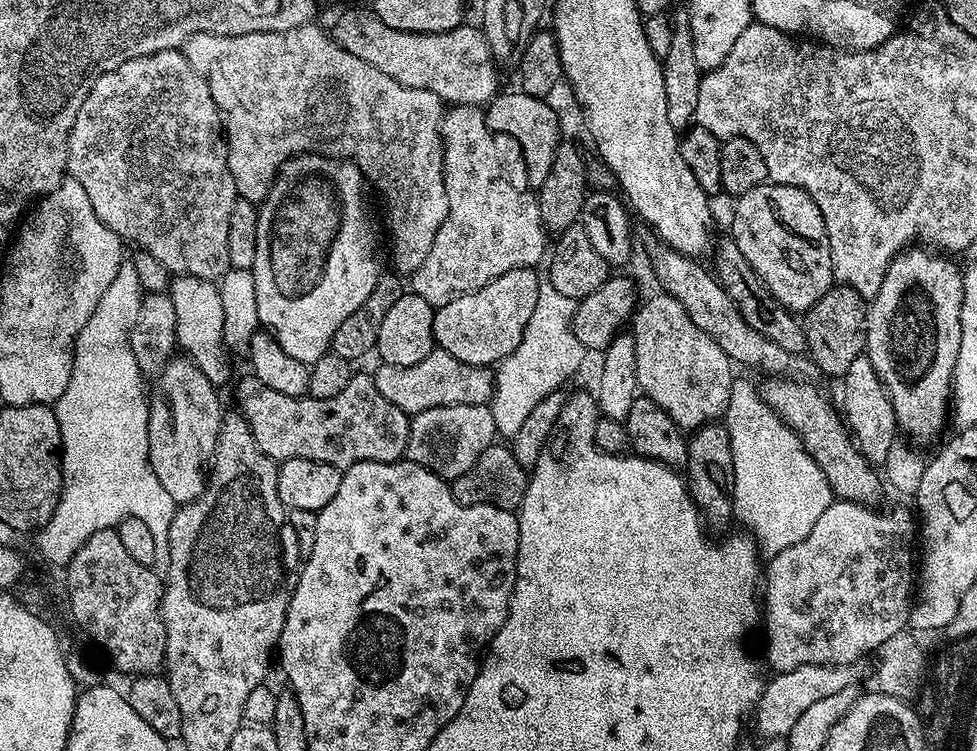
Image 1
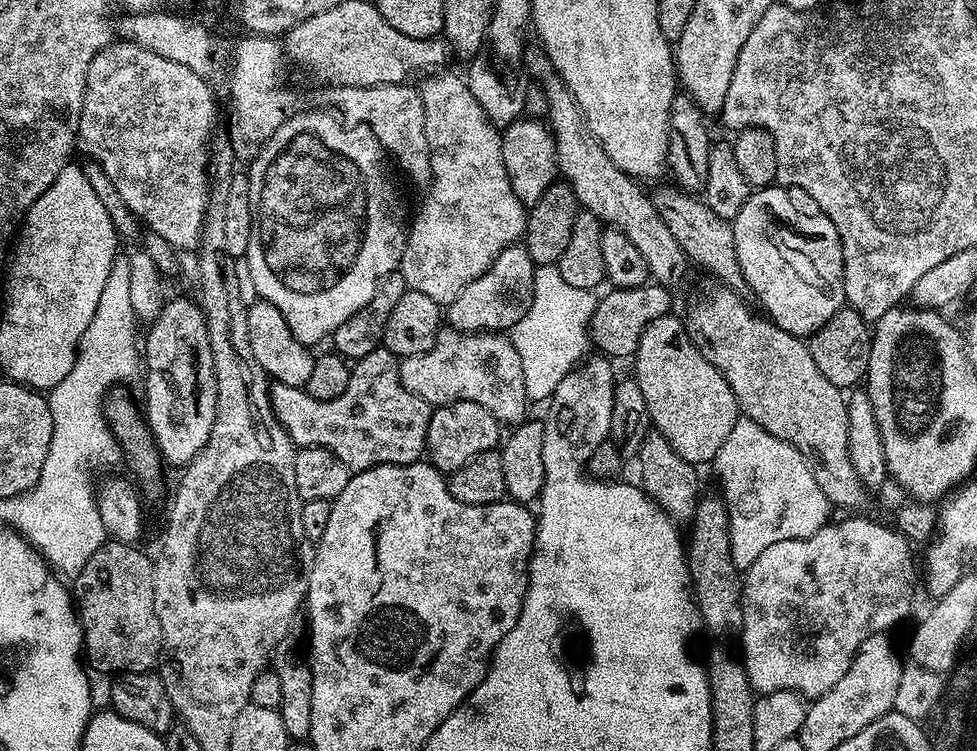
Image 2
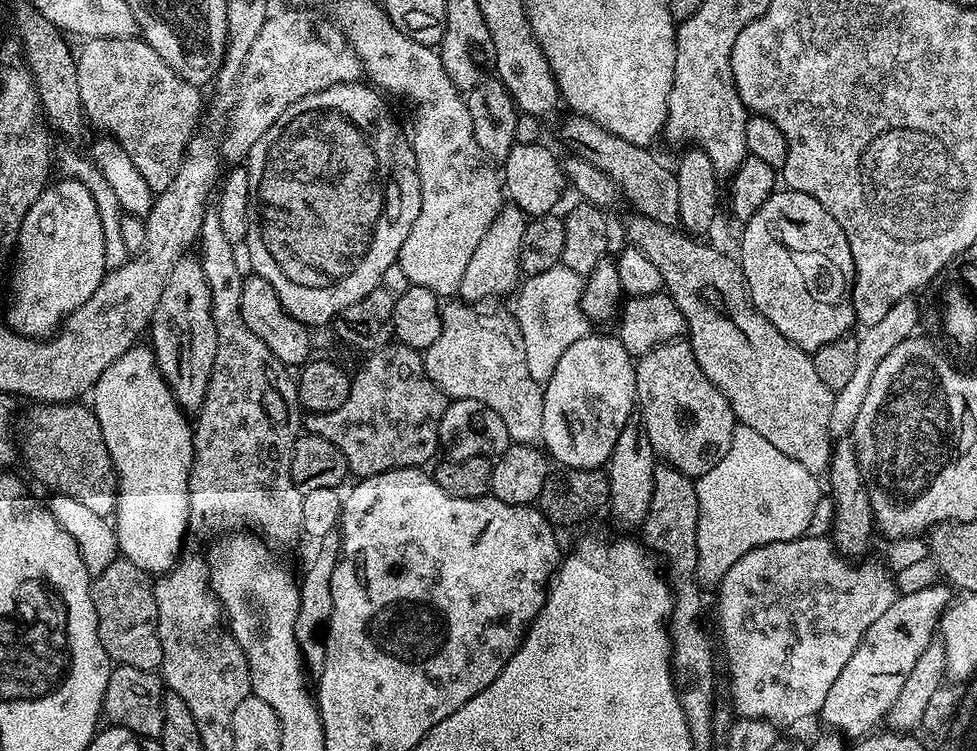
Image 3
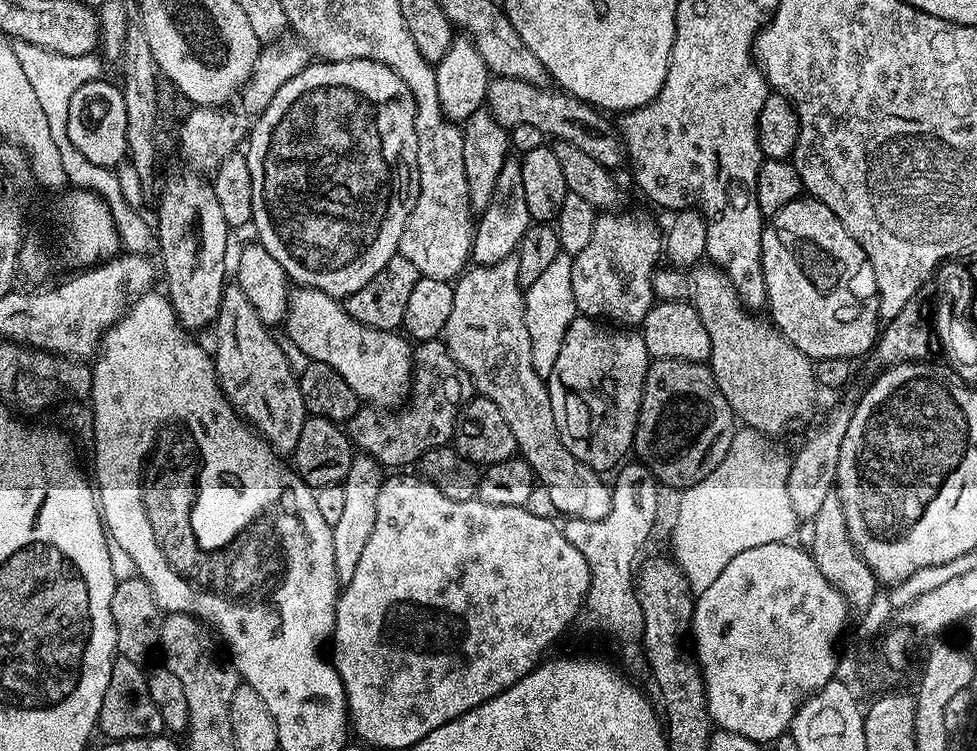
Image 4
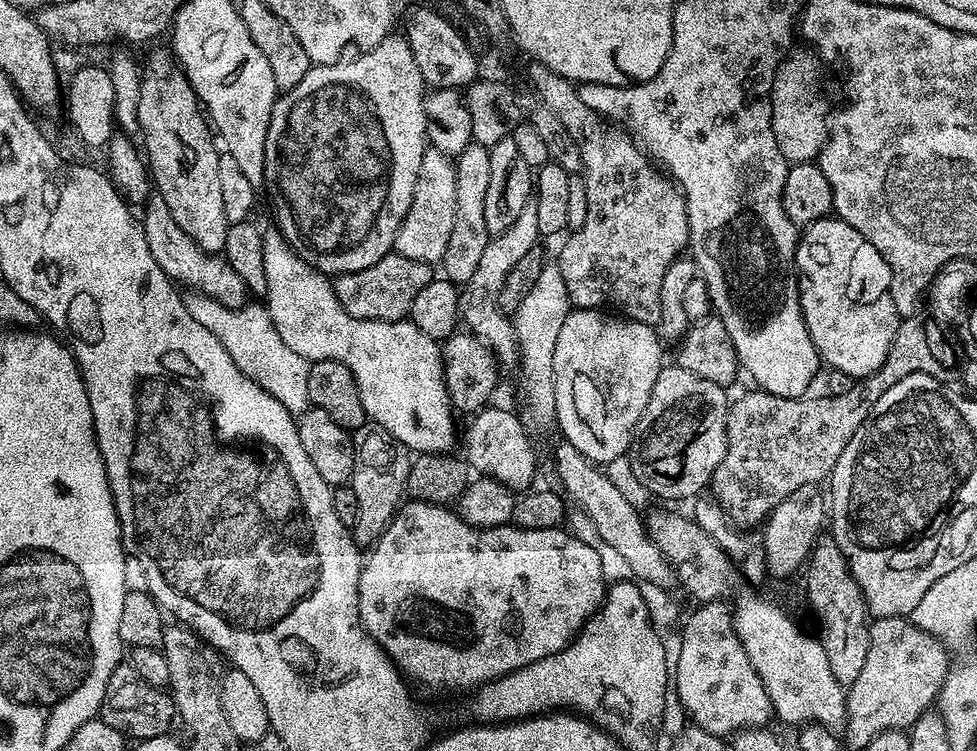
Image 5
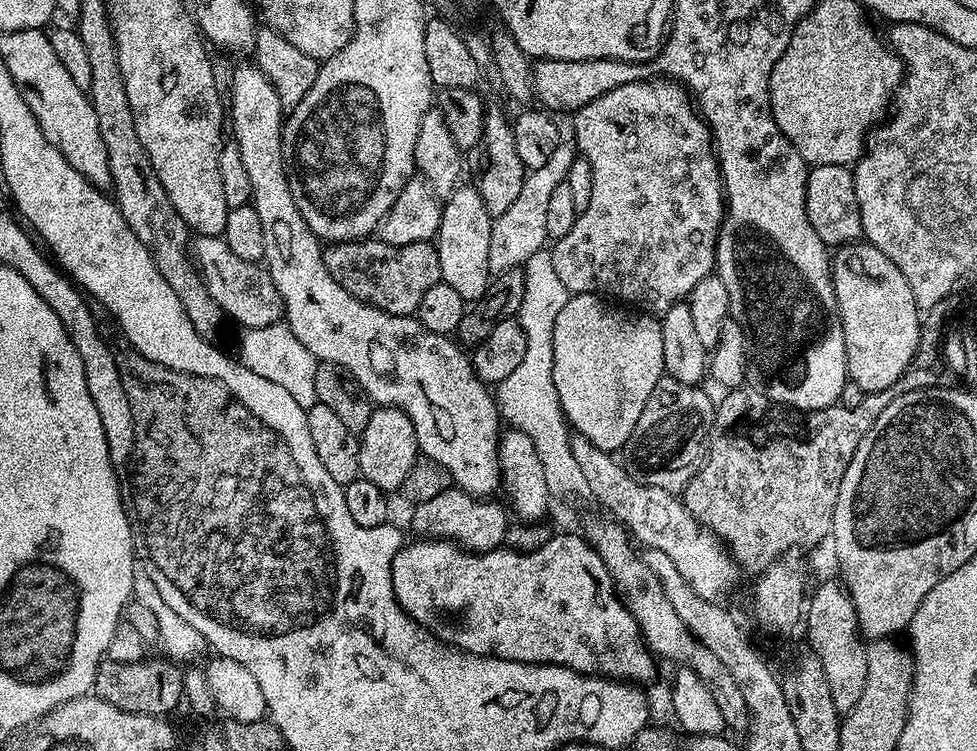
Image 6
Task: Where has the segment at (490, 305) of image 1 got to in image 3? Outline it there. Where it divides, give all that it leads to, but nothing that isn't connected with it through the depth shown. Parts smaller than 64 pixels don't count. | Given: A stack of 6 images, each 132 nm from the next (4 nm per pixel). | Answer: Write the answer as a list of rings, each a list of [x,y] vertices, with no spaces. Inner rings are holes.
[[[511,202],[505,203],[498,210],[494,222],[490,222],[490,230],[482,234],[482,242],[478,242],[470,262],[466,266],[466,274],[462,274],[459,299],[466,304],[483,305],[492,302],[495,296],[515,293],[522,280],[520,271],[520,251],[522,250],[522,234],[526,217],[519,206]]]

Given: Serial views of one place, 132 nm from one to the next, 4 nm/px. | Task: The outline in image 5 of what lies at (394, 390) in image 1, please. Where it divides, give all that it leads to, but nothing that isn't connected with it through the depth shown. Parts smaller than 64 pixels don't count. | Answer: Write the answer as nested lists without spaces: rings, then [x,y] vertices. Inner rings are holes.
[[[529,202],[513,224],[506,230],[502,230],[502,234],[489,239],[482,259],[478,261],[478,266],[474,270],[474,275],[460,288],[460,314],[467,331],[473,336],[480,337],[492,349],[497,361],[504,366],[517,363],[518,349],[515,323],[500,309],[500,291],[506,282],[506,274],[510,274],[515,264],[523,256],[530,254],[532,248],[537,247],[540,239],[538,210],[535,203]],[[560,442],[556,448],[556,472],[560,475],[560,484],[568,491],[570,499],[576,503],[575,507],[584,512],[594,522],[598,534],[613,548],[615,552],[623,554],[630,566],[633,577],[645,585],[656,590],[672,590],[677,587],[676,571],[672,563],[658,550],[648,533],[645,517],[628,501],[628,496],[607,476],[607,471],[601,470],[592,461],[587,460],[574,446],[567,442]]]

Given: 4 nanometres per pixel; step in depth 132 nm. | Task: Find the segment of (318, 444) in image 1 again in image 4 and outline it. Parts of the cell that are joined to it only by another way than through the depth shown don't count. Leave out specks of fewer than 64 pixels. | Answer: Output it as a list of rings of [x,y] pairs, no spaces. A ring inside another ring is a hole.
[[[443,339],[421,340],[412,354],[412,387],[406,403],[399,411],[361,406],[354,418],[346,421],[348,438],[363,455],[373,456],[385,469],[407,469],[404,467],[419,462],[426,450],[445,447],[455,437],[460,409],[473,395],[471,374],[458,366]]]

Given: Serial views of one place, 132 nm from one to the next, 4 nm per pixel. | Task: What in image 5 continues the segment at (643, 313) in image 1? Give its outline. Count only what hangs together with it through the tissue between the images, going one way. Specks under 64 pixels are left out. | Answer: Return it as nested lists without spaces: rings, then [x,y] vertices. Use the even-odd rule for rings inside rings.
[[[661,367],[650,402],[646,402],[642,418],[638,418],[626,461],[633,478],[646,491],[664,500],[691,501],[711,485],[714,470],[718,470],[718,462],[726,454],[730,396],[719,384],[706,382],[706,378],[690,374],[690,370],[671,367]]]

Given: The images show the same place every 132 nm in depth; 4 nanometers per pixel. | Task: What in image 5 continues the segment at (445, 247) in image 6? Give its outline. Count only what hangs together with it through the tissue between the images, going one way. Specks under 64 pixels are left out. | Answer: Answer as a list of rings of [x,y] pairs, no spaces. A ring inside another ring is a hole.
[[[475,142],[454,157],[454,227],[442,261],[443,275],[453,284],[462,286],[474,275],[478,261],[490,239],[486,230],[486,190],[490,183],[490,154],[488,148]]]

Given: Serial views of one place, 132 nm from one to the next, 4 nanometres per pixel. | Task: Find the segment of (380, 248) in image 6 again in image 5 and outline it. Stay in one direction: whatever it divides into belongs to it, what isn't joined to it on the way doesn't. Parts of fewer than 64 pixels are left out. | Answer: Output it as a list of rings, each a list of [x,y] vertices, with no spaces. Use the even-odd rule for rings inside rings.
[[[389,254],[383,256],[374,266],[366,266],[366,270],[347,272],[332,280],[332,289],[338,302],[354,318],[363,320],[403,320],[411,313],[414,298],[434,279],[433,265],[426,262],[414,262],[414,258],[406,258]]]

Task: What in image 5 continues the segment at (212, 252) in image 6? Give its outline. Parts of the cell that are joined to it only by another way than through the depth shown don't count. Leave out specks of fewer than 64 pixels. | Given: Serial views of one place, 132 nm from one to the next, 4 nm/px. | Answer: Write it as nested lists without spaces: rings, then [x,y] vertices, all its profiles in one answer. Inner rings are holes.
[[[153,191],[142,205],[142,223],[146,234],[146,246],[150,246],[150,254],[154,254],[154,262],[162,266],[162,270],[174,282],[179,281],[185,289],[201,292],[212,299],[216,299],[224,306],[242,308],[246,304],[246,289],[242,278],[234,274],[223,255],[202,252],[189,240],[188,236],[174,222],[162,194]]]

